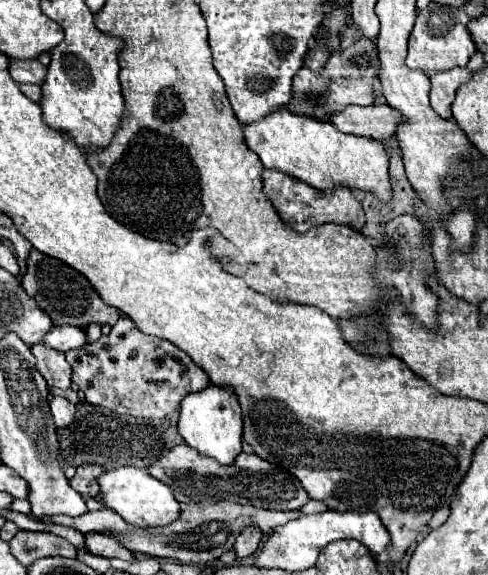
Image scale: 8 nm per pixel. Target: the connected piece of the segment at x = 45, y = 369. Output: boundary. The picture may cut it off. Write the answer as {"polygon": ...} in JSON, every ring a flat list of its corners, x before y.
{"polygon":[[43,344,31,346,33,356,37,358,37,370,47,380,49,388,67,390,71,386,71,366,65,360,65,354]]}

